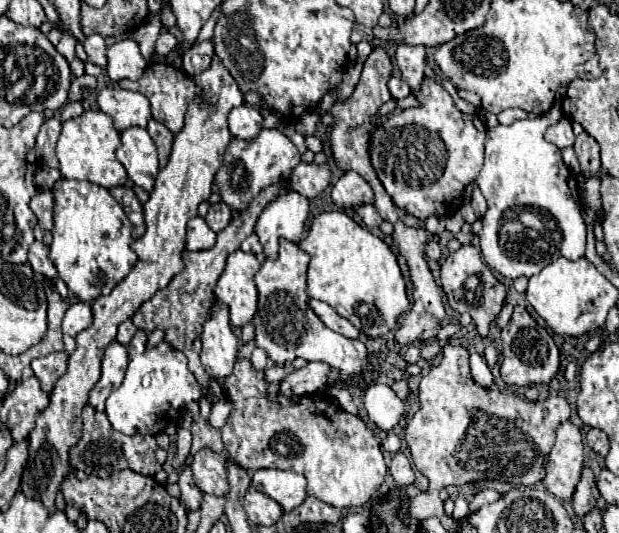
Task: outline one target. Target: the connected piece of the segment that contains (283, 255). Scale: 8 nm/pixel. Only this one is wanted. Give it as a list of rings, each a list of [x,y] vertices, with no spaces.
[[[281,239],[277,259],[267,257],[261,269],[255,275],[255,285],[259,291],[259,309],[253,317],[255,325],[255,343],[263,347],[277,365],[293,361],[295,357],[303,357],[307,361],[325,361],[329,363],[341,377],[359,391],[367,387],[361,385],[365,379],[367,385],[373,385],[373,365],[369,363],[369,353],[359,339],[347,339],[321,323],[321,319],[309,309],[309,297],[305,293],[305,273],[307,273],[309,255],[293,241]]]

